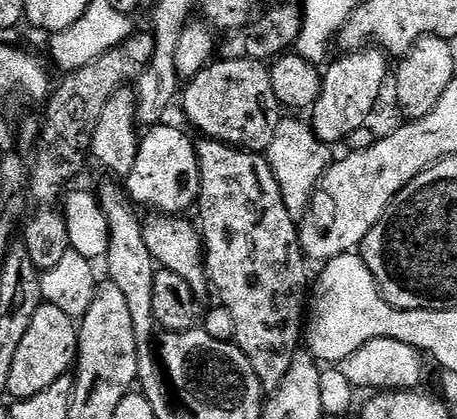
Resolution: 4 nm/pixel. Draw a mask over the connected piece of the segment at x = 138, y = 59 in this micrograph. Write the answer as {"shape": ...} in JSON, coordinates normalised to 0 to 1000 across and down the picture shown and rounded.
{"shape":[[[298,76],[293,86],[274,93],[243,122],[232,122],[219,138],[204,141],[199,150],[177,160],[175,167],[149,172],[138,184],[140,193],[114,210],[101,243],[90,296],[85,301],[85,322],[81,344],[74,348],[77,396],[68,403],[68,470],[88,489],[88,499],[70,513],[59,527],[59,539],[50,547],[46,582],[55,599],[63,604],[63,618],[90,644],[105,644],[131,625],[147,599],[158,594],[151,580],[151,551],[147,549],[147,527],[140,525],[136,506],[120,499],[112,487],[127,482],[140,468],[142,449],[138,439],[155,432],[182,403],[182,391],[193,391],[199,360],[199,325],[212,303],[212,284],[221,284],[221,265],[230,258],[230,246],[239,246],[243,229],[258,212],[271,210],[280,198],[293,196],[311,174],[319,174],[324,155],[330,153],[339,129],[339,91],[328,76]]]}

